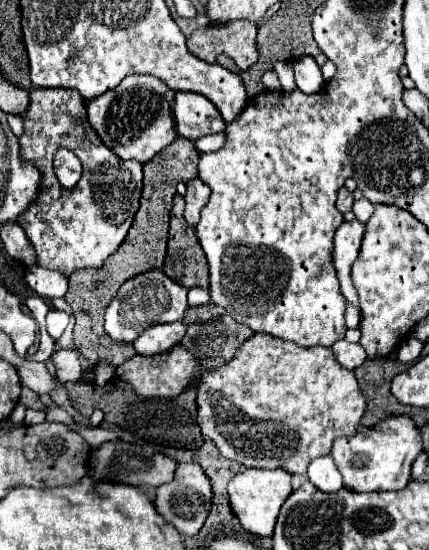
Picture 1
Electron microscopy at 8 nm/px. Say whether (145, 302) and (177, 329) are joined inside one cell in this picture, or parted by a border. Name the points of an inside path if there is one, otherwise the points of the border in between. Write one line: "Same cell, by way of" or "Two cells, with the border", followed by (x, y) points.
Two cells, with the border (133, 343), (137, 339), (137, 336), (141, 334), (141, 332), (144, 332), (147, 328), (150, 328), (152, 325), (158, 323), (164, 324), (182, 321)

